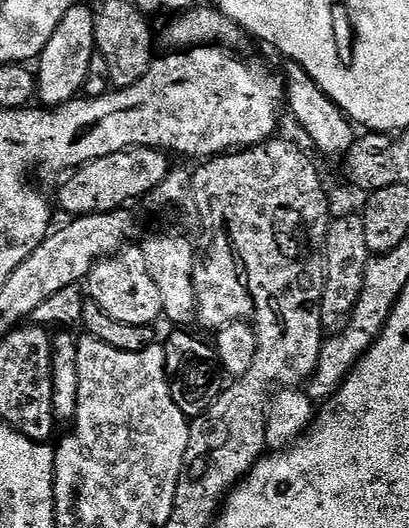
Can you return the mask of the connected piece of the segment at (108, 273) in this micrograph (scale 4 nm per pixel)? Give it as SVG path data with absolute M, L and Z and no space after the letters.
M137 245L126 246L117 254L97 262L89 271L87 295L99 305L99 309L103 309L107 317L123 325L147 327L156 324L156 319L160 320L163 315L163 297L160 296L159 288L148 272L141 248Z

